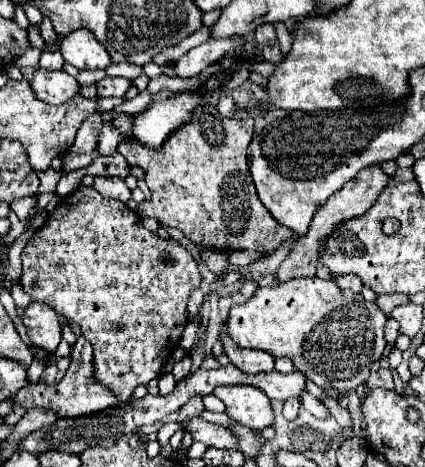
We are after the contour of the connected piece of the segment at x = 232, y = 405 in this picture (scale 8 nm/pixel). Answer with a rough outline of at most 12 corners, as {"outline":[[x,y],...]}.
{"outline":[[220,386],[214,396],[246,428],[274,424],[268,396],[254,386]]}

